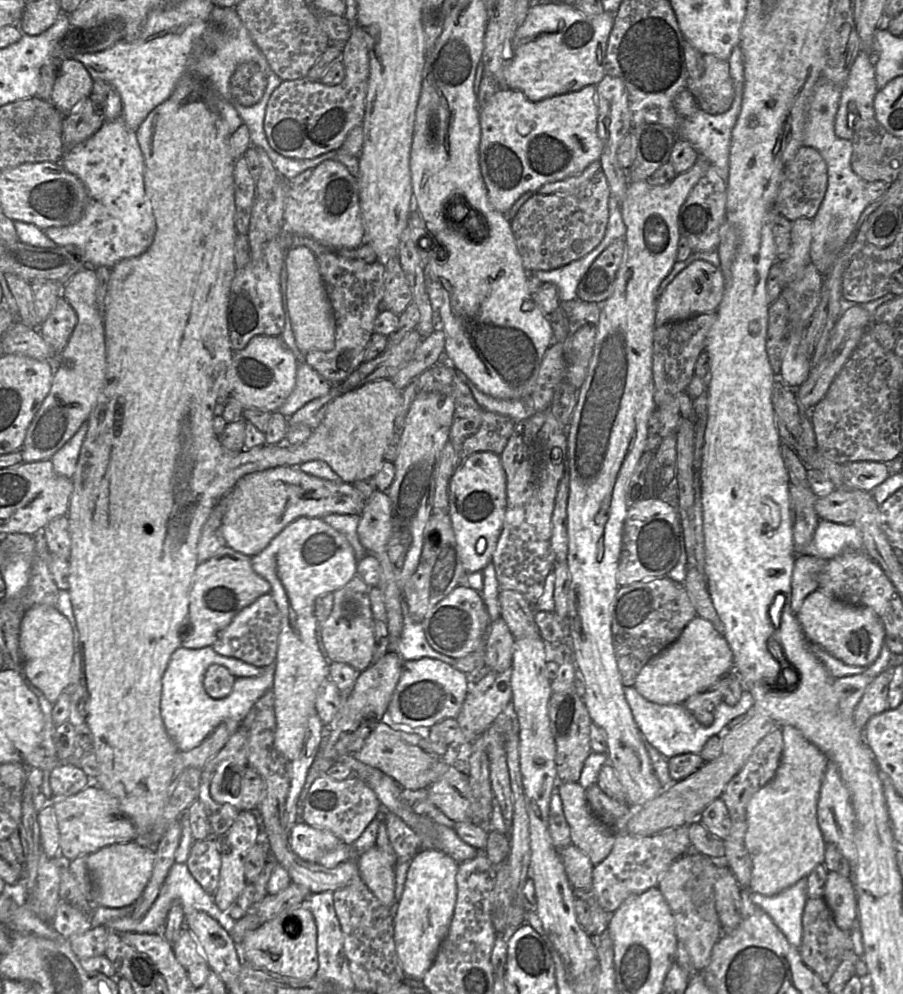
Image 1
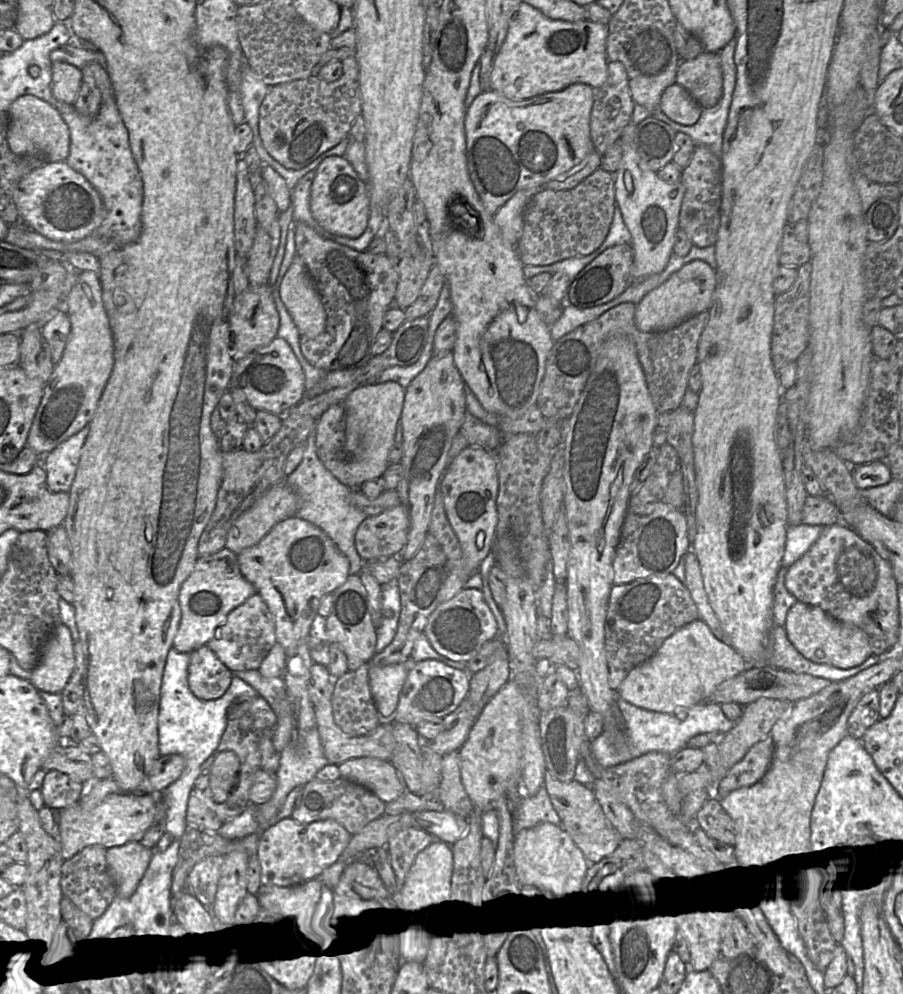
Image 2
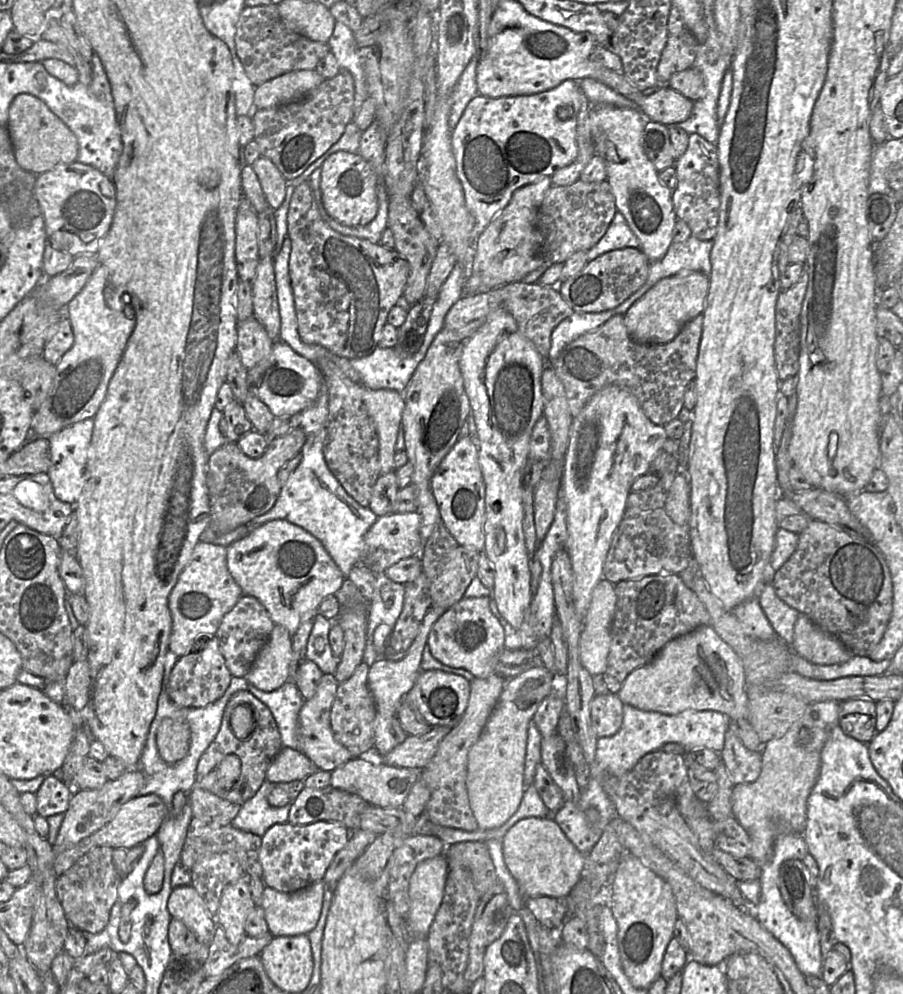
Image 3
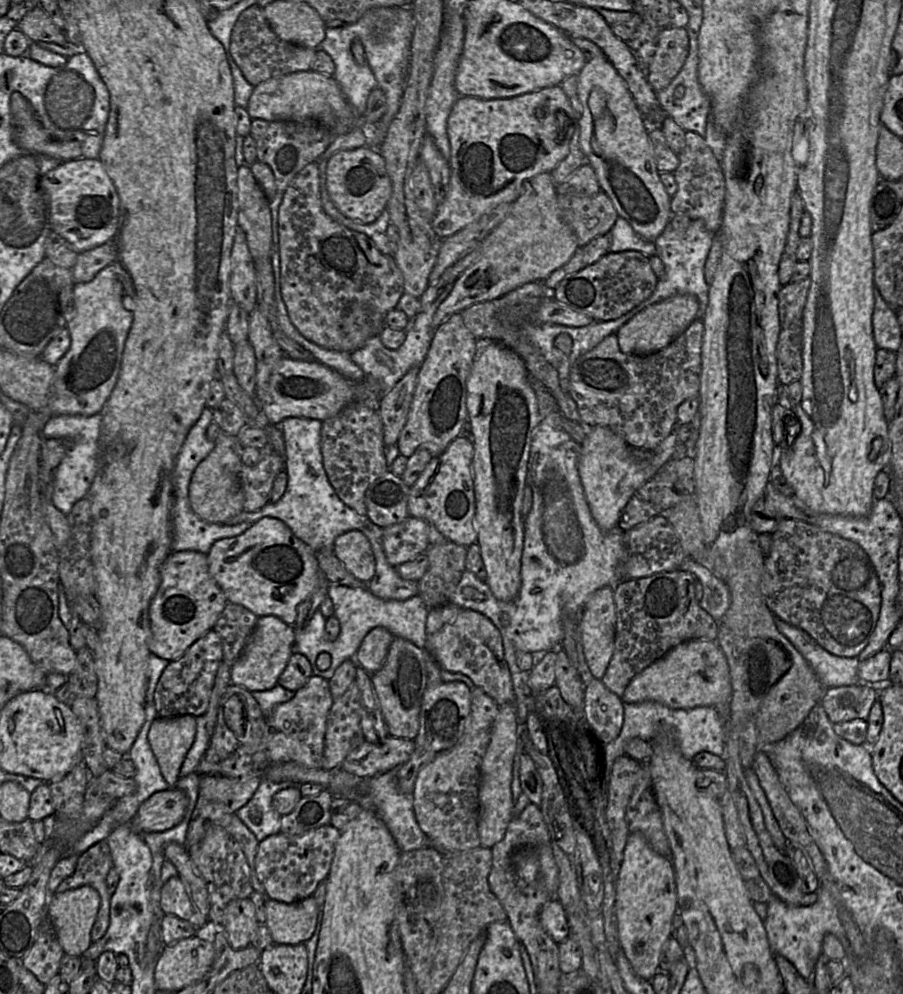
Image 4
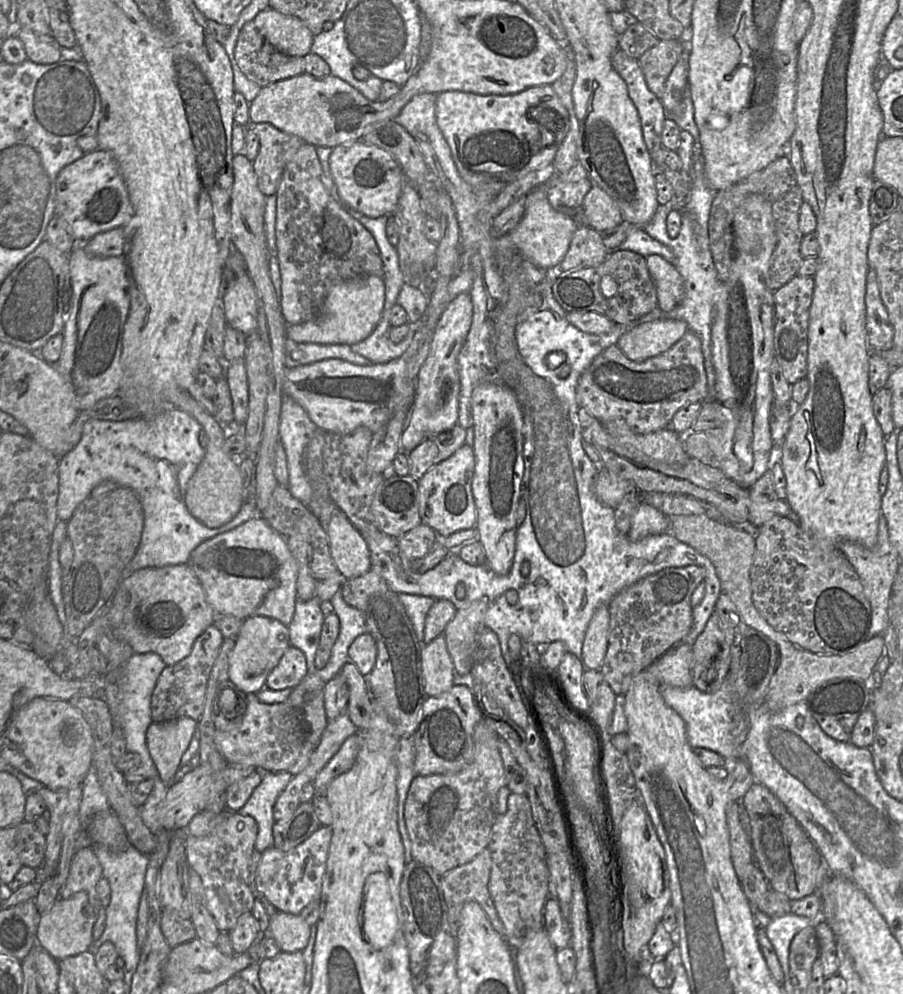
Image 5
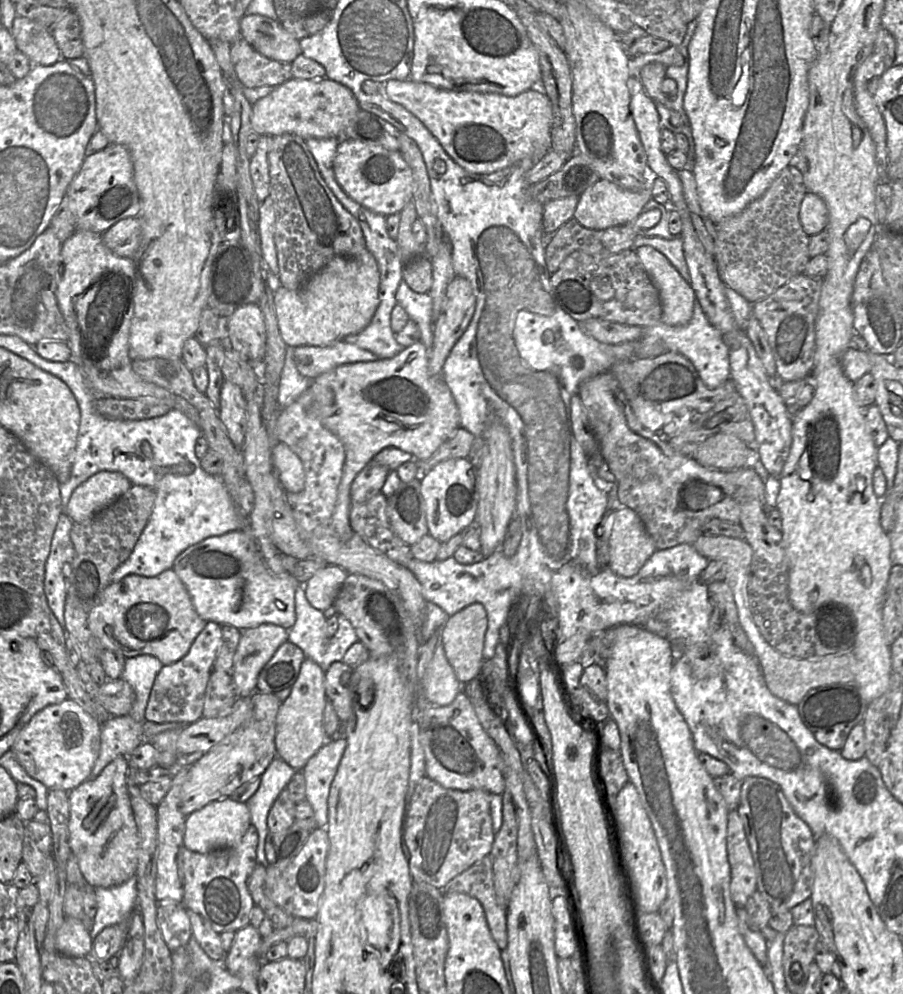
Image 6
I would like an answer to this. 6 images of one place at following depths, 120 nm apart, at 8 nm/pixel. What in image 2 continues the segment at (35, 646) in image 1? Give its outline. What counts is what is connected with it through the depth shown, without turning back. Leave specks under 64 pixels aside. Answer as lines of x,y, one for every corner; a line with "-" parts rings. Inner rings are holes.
61,622
43,645
29,681
38,691
61,693
74,669
75,653
71,631

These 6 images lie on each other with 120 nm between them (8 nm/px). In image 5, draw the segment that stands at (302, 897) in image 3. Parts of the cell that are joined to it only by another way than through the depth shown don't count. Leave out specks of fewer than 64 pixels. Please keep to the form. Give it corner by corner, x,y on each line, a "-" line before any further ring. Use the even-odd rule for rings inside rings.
277,911
269,917
268,934
283,952
303,951
307,946
311,926
299,915

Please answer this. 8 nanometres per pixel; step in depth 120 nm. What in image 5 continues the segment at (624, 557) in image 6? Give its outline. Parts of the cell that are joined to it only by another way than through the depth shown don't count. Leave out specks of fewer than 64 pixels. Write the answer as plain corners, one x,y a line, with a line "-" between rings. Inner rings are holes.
641,503
631,519
631,527
626,535
631,541
639,541
649,535
665,532
670,532
670,518
655,507
647,503

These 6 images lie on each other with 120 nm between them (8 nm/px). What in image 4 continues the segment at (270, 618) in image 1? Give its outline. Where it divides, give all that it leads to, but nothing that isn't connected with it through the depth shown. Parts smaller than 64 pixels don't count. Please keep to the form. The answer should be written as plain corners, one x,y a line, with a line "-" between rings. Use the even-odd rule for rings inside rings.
228,603
213,629
223,645
223,661
230,666
238,659
259,617
241,604

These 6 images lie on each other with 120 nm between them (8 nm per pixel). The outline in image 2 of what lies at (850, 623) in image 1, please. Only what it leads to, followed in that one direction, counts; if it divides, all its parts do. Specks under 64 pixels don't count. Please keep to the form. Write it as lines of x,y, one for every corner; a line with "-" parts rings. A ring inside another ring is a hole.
796,602
788,612
785,631
796,650
817,664
849,669
873,655
867,634
861,628
839,622
817,606

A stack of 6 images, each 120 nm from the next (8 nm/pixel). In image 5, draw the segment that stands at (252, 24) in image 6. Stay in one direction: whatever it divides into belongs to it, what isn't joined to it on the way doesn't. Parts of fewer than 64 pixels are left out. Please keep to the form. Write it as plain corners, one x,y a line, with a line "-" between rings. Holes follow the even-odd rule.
269,7
258,12
253,22
258,32
286,55
304,57
311,50
314,35
297,17

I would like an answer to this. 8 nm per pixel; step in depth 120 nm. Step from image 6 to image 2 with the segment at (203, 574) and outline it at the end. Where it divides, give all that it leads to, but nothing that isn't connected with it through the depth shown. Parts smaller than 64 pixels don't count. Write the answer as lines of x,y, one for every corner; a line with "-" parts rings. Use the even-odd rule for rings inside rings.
297,516
290,517
278,522
257,544
243,549
237,556
242,574
255,586
257,593
261,595
268,605
268,608
271,611
275,621
277,642
279,642
286,651
288,649
294,649
302,643
308,644
311,625
315,616
317,615
321,598
326,594
332,594
337,588
345,583
348,576
350,575
350,564
348,558
337,548
331,538
316,525

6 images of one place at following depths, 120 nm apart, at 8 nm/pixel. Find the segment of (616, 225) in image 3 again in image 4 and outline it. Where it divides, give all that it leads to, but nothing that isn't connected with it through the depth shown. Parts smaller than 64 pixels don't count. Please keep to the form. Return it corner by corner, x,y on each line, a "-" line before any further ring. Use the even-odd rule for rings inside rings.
618,216
613,227
607,234
611,237
609,247
609,252
611,253
634,250
643,253
647,257
657,254
655,243
637,234
631,225
622,217

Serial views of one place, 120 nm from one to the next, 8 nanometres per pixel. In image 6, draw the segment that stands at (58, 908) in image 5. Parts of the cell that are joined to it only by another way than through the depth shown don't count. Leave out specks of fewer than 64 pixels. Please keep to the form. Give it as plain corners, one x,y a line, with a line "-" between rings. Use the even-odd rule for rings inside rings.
66,917
56,934
56,950
68,957
87,957
92,943
90,933
76,918

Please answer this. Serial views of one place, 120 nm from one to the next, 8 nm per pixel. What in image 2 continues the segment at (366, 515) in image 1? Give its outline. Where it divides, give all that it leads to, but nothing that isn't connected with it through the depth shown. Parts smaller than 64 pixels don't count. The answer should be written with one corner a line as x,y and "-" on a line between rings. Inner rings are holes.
403,505
368,516
356,531
358,554
366,563
399,556
406,544
409,526
408,510

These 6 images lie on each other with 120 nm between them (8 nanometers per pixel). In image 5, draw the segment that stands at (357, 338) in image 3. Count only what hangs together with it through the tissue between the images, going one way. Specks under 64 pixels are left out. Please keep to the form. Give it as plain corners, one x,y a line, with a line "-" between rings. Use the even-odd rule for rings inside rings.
304,142
286,164
275,195
280,308
287,324
301,324
317,317
328,291
337,283
370,275
383,279
383,262
374,237
336,202
325,187
322,167
313,144

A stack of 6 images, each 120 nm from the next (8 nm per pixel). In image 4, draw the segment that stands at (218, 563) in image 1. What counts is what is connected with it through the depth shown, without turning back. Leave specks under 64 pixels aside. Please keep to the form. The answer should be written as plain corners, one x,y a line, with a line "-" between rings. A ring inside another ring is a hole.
195,550
172,551
160,569
161,583
151,601
150,652
168,661
181,658
207,631
213,629
229,603
209,570
208,556

